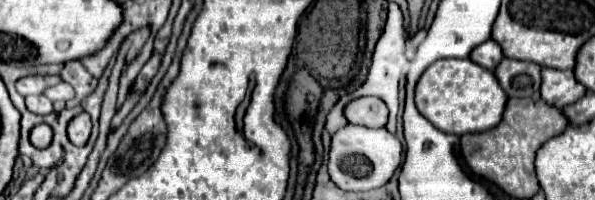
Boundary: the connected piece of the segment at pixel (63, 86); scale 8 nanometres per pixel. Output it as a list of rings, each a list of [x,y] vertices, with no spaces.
[[[59,83],[55,87],[49,87],[45,91],[45,95],[51,99],[51,101],[69,101],[75,97],[75,91],[73,87],[69,87],[69,83]]]

